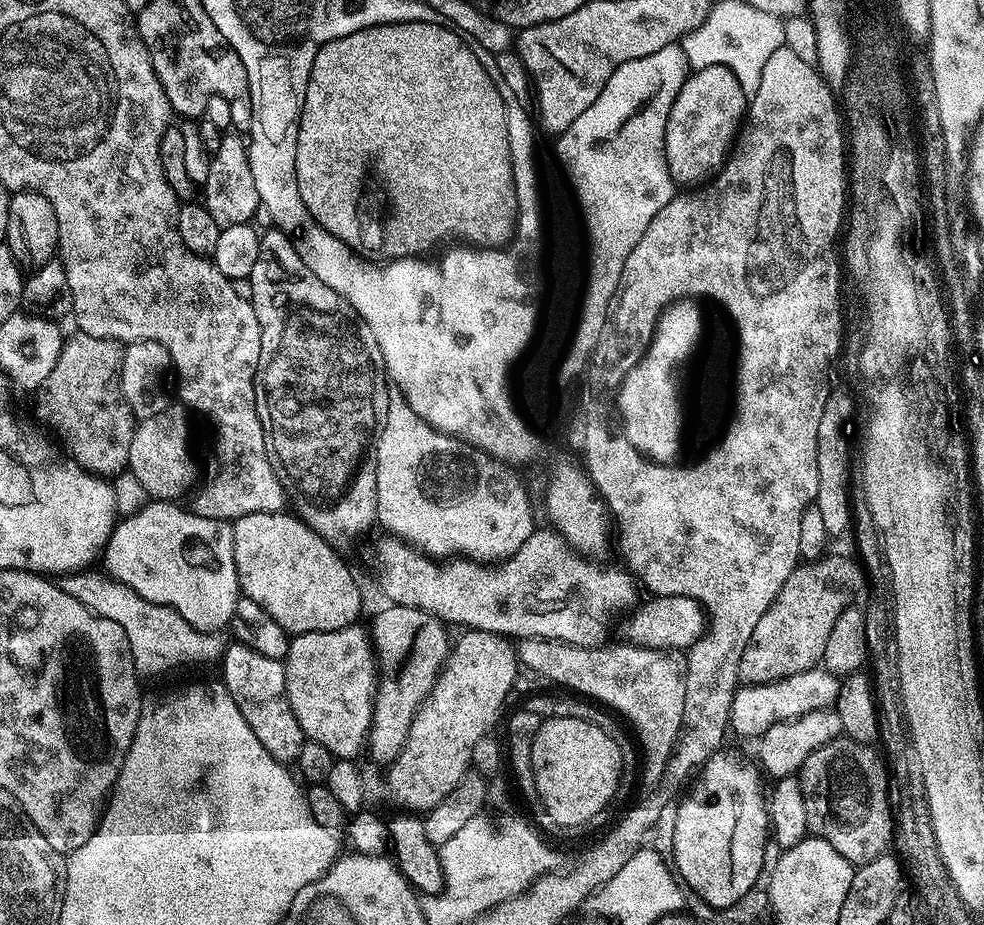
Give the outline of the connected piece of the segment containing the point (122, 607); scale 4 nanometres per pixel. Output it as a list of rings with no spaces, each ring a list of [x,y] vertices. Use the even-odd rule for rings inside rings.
[[[81,570],[75,574],[64,574],[59,577],[60,589],[82,602],[91,612],[97,612],[102,618],[110,618],[126,630],[126,638],[130,642],[130,650],[134,658],[134,666],[141,677],[156,676],[167,668],[176,668],[179,664],[208,664],[211,660],[219,661],[226,647],[225,641],[219,640],[216,632],[199,632],[186,618],[182,618],[173,608],[167,608],[164,604],[151,604],[142,598],[134,590],[130,590],[119,580],[113,580],[111,576],[103,571]]]

